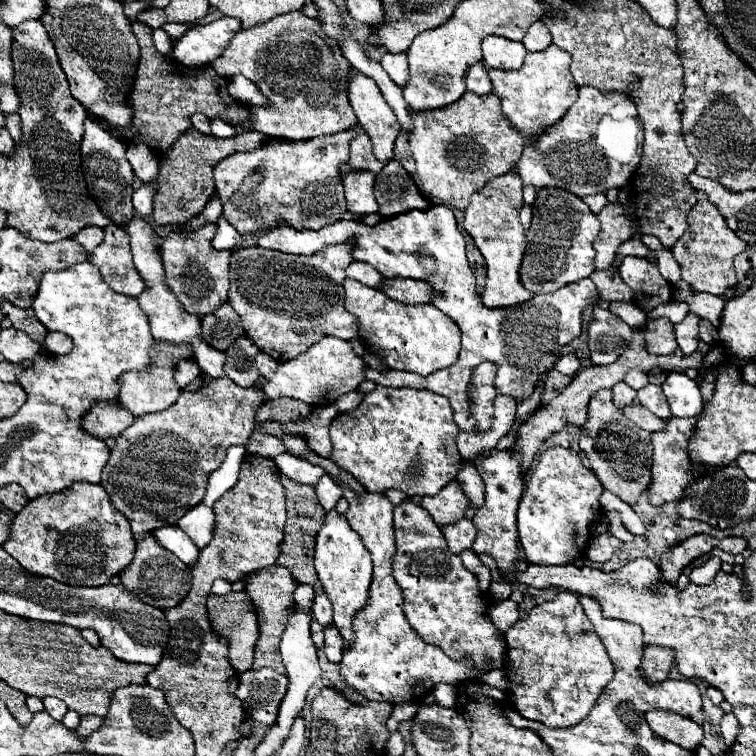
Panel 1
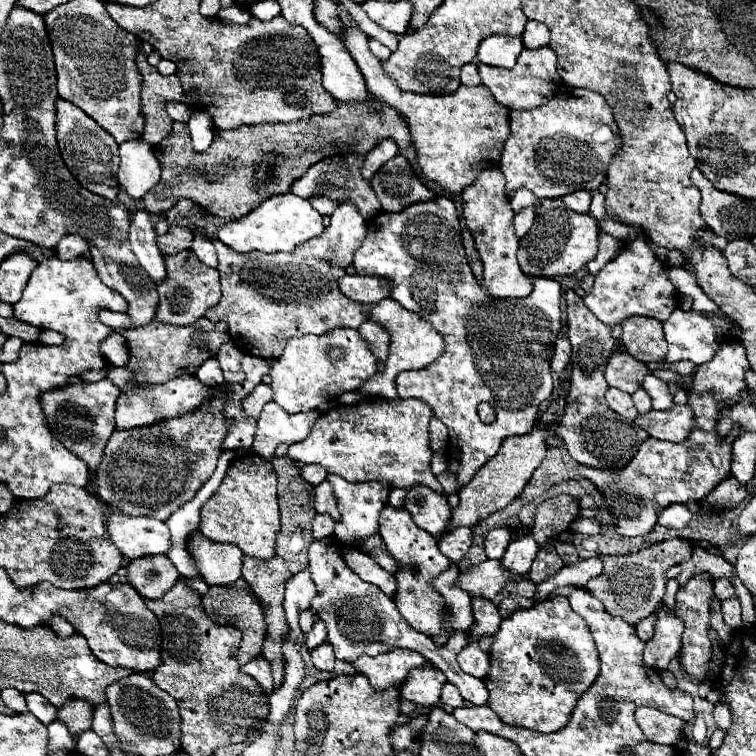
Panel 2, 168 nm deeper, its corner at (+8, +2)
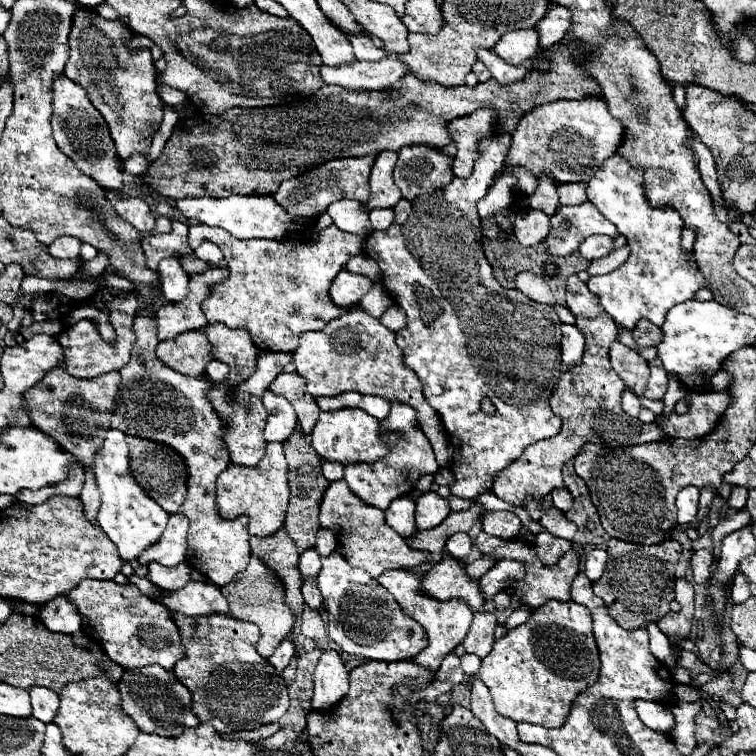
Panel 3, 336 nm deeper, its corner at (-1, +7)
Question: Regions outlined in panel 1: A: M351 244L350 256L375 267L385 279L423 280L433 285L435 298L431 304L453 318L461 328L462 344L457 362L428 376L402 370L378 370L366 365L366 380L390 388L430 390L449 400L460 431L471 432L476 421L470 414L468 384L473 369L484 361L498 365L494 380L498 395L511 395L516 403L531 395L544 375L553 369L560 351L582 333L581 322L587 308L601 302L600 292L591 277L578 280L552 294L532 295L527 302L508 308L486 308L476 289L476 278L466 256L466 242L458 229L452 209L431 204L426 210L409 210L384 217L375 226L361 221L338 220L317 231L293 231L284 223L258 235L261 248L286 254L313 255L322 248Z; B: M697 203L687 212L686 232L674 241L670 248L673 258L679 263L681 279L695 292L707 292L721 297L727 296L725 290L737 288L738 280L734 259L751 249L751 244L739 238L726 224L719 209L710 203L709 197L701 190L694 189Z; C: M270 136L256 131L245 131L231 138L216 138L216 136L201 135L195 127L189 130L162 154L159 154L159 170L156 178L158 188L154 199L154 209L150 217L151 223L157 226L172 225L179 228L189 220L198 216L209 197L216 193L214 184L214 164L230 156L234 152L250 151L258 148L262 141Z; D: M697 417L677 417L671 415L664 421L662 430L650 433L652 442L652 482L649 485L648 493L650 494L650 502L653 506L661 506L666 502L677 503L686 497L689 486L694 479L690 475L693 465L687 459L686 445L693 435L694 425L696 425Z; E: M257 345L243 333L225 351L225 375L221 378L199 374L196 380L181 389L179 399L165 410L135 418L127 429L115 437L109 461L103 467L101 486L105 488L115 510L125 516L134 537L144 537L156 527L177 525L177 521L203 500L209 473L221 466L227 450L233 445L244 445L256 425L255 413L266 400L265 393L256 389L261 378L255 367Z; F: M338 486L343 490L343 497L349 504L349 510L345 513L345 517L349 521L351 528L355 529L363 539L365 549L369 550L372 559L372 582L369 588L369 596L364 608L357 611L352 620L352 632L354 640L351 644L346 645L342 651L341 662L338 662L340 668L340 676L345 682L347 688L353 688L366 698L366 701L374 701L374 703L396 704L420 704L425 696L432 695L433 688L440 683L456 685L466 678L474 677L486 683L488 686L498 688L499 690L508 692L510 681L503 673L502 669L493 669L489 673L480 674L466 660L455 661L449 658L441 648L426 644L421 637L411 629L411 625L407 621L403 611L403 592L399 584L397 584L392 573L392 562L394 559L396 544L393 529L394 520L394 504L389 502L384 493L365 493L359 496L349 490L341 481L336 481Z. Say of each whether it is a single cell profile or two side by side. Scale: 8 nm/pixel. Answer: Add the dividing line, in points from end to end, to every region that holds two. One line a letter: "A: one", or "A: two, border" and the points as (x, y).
A: one
B: one
C: one
D: one
E: two, border (225, 375), (241, 386), (255, 386)
F: one

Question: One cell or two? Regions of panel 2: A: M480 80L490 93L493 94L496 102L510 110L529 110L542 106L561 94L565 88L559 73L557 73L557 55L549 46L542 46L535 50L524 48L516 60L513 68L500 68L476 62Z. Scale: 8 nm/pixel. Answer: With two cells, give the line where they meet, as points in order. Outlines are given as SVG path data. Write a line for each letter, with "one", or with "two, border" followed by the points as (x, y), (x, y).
A: one

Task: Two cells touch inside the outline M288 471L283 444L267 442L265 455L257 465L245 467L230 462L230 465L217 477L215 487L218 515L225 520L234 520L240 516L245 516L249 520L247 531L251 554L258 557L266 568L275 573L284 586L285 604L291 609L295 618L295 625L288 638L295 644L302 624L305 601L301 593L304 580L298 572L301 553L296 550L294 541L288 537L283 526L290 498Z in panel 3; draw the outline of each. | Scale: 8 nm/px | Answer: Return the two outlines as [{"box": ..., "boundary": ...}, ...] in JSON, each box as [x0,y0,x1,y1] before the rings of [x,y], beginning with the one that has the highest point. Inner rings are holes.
[{"box":[216,442,290,538],"boundary":[[[267,442],[264,457],[254,467],[245,467],[230,462],[230,465],[217,477],[216,508],[218,515],[225,520],[245,516],[248,520],[249,538],[271,537],[283,527],[289,505],[290,491],[287,480],[289,471],[283,444]]]},{"box":[249,526,305,643],"boundary":[[[284,526],[271,537],[249,538],[251,554],[276,574],[284,586],[285,604],[294,614],[295,625],[288,638],[296,643],[298,630],[302,624],[305,601],[301,593],[304,580],[298,572],[301,553],[296,550],[294,541],[288,537]]]}]

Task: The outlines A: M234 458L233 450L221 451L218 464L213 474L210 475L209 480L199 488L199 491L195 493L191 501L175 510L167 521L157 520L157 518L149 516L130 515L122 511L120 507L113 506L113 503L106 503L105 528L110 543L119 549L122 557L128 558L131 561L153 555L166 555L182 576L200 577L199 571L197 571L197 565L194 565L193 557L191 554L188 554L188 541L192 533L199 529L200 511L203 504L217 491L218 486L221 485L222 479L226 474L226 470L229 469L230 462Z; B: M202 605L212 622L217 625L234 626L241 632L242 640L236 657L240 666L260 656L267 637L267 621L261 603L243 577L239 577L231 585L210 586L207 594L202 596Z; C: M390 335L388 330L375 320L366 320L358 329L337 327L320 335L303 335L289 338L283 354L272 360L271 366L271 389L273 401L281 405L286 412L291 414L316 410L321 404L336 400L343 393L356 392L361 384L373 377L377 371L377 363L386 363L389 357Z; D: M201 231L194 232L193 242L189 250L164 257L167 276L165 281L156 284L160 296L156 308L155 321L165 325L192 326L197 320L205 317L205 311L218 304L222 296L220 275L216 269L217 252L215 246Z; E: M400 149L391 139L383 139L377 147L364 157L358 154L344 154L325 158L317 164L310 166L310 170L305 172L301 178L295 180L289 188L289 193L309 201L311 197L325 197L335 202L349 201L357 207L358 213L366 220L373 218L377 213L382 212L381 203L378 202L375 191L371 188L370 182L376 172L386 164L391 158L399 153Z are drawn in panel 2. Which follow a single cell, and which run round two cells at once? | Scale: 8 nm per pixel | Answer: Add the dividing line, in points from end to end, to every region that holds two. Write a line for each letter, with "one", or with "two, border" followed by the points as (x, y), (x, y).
A: two, border (166, 521), (169, 532), (169, 546), (165, 552), (166, 554)
B: one
C: two, border (358, 329), (358, 333), (378, 360)
D: two, border (189, 249), (200, 261), (215, 268)
E: two, border (364, 156), (360, 175), (369, 183)

